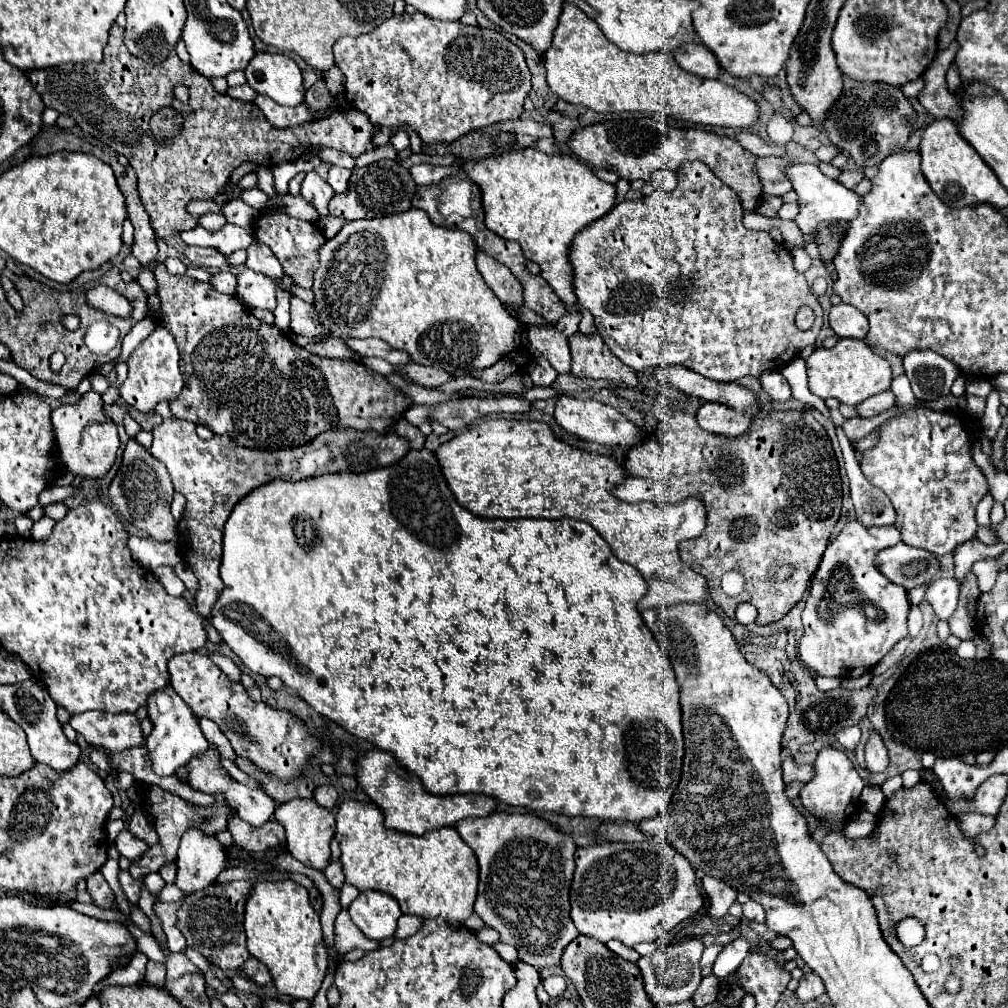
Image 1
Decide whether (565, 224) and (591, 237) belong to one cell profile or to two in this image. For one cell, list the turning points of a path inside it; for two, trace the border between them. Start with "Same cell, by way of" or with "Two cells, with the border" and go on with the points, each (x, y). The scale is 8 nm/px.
Two cells, with the border (567, 256), (573, 237), (586, 228), (587, 225), (599, 220), (599, 217), (604, 217), (606, 214)

